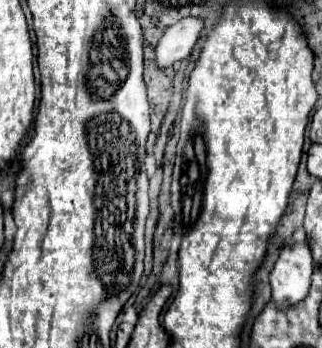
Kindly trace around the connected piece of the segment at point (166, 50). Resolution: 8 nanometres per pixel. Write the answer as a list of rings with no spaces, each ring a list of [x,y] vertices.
[[[182,19],[176,25],[172,25],[162,39],[158,41],[154,63],[158,69],[168,69],[176,65],[178,61],[186,59],[198,41],[202,31],[200,19]]]

